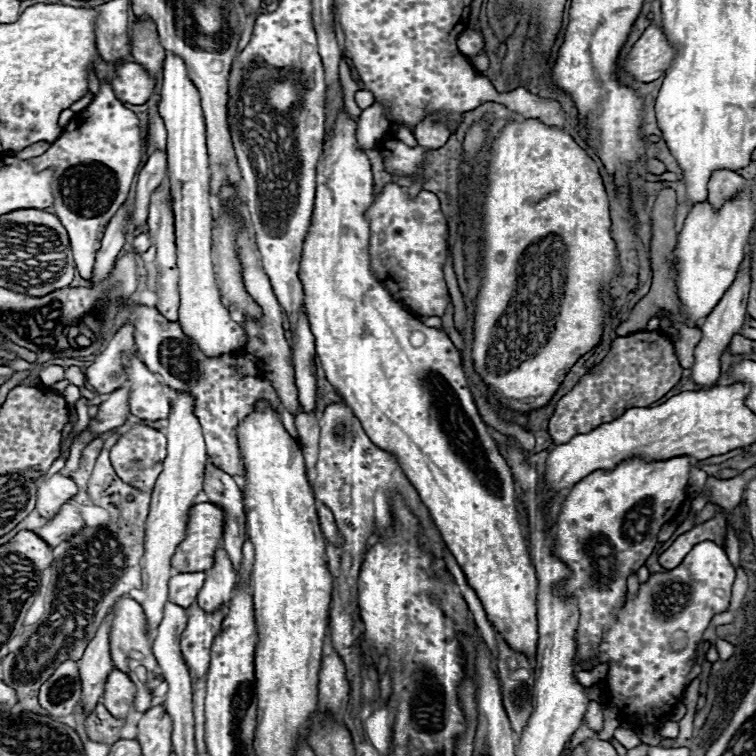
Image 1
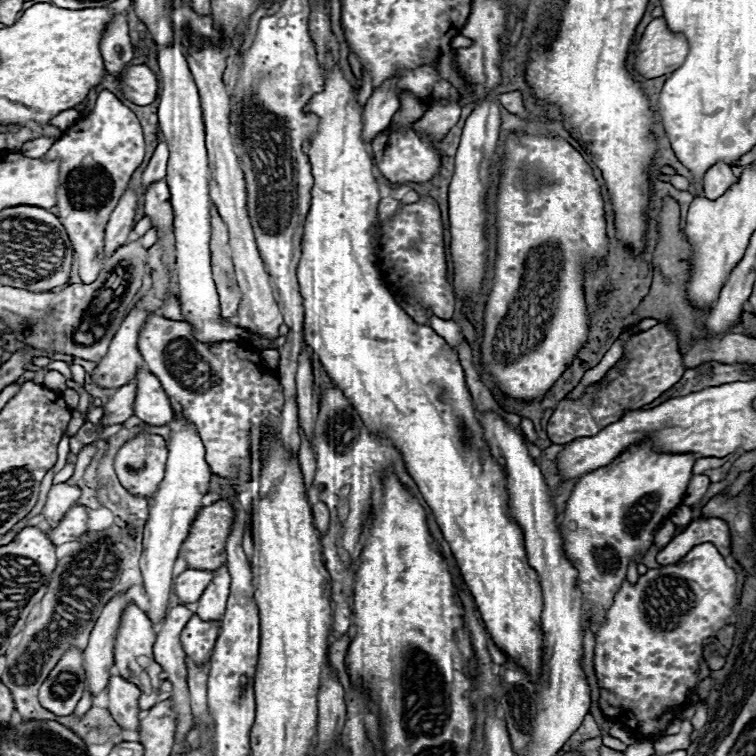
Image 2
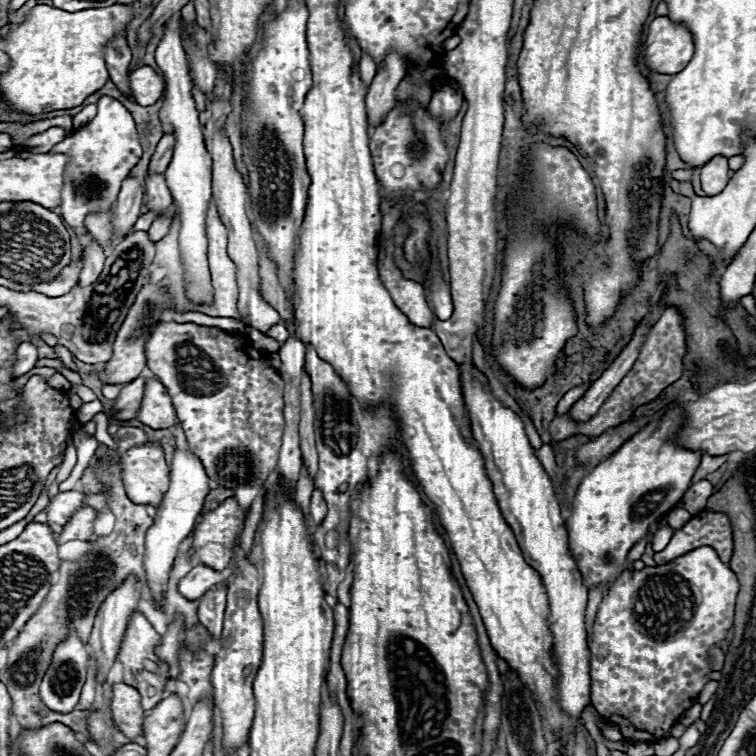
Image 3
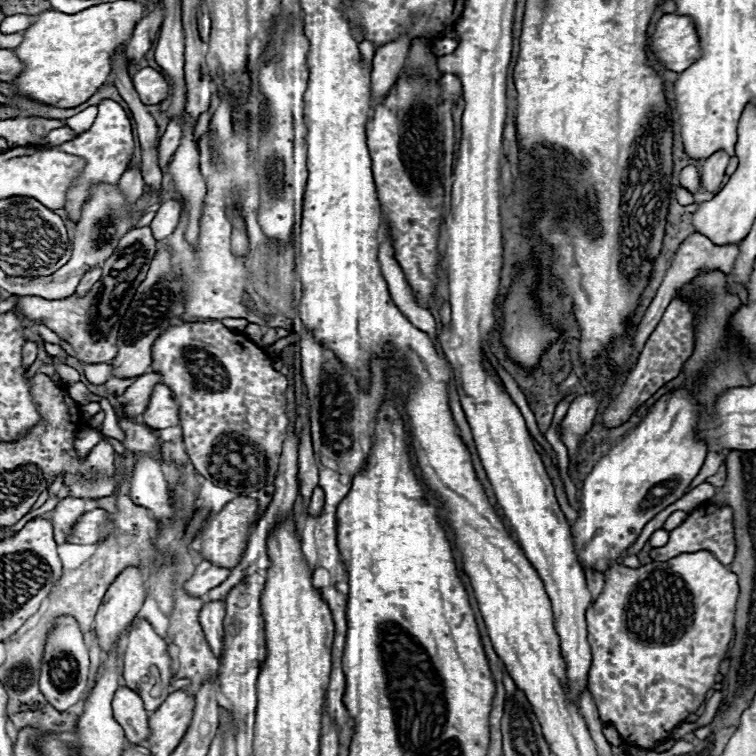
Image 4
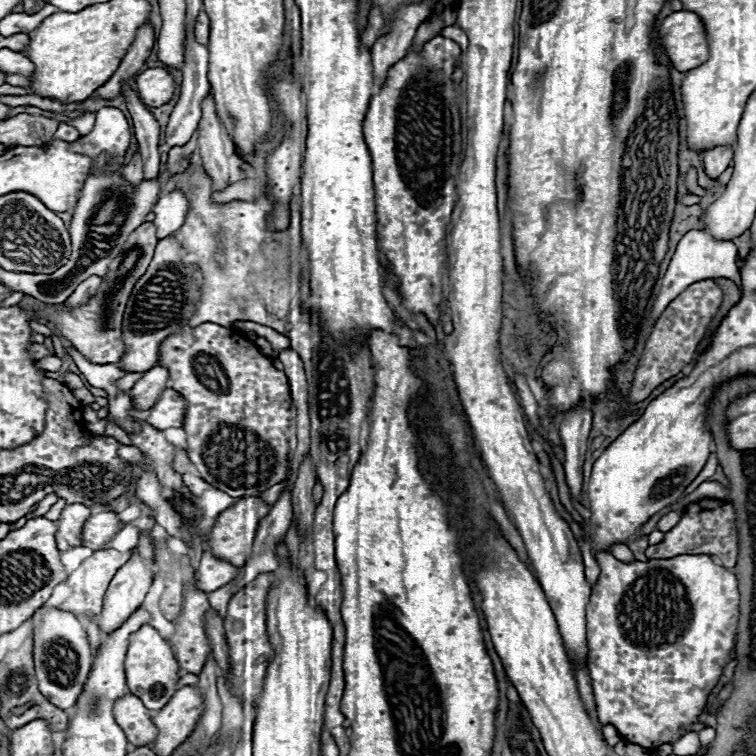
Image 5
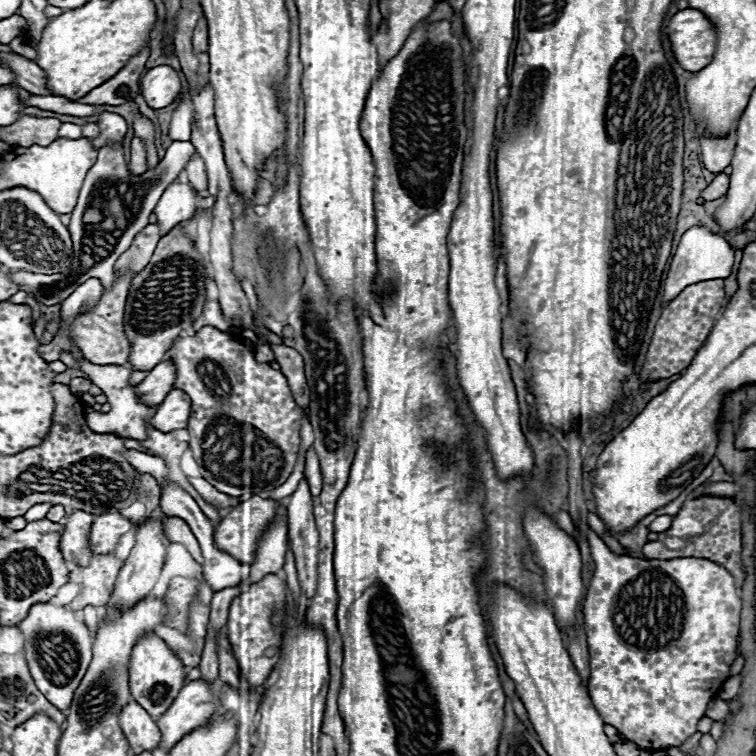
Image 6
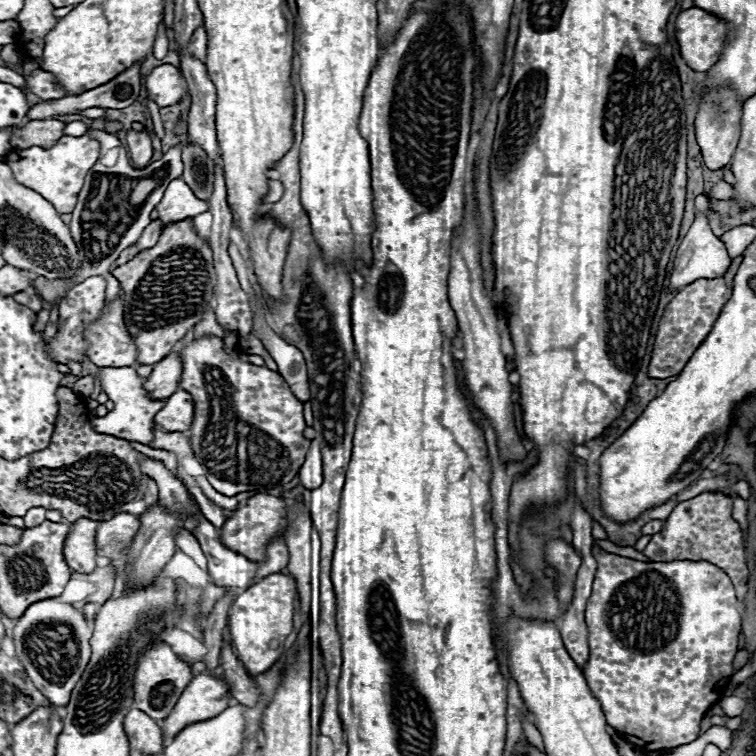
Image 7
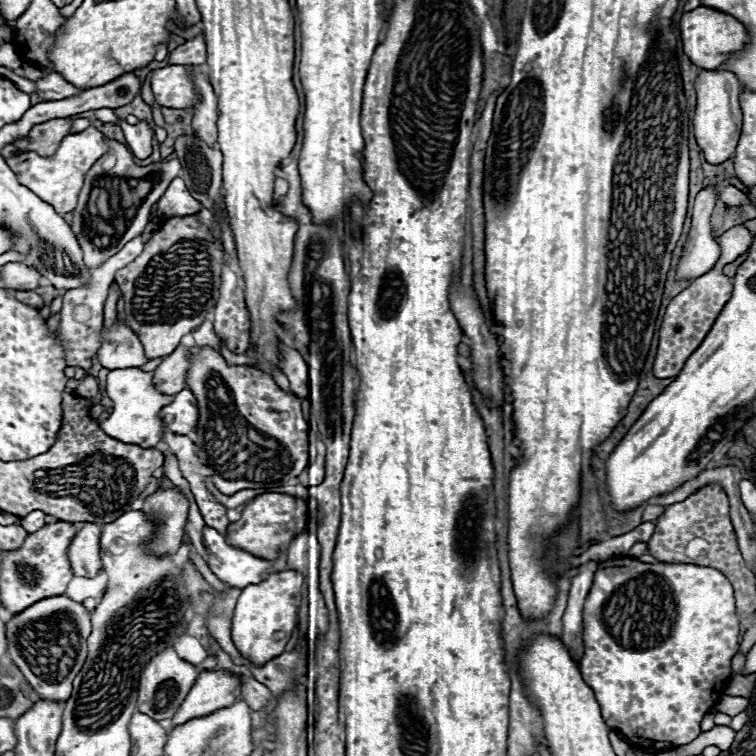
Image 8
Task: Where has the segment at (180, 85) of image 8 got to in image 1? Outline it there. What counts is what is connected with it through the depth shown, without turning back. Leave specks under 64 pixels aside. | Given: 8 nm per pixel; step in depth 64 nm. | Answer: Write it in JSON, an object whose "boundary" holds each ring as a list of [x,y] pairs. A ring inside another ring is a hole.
{"boundary":[[[118,62],[114,68],[112,90],[120,102],[144,104],[154,92],[154,80],[134,62]]]}

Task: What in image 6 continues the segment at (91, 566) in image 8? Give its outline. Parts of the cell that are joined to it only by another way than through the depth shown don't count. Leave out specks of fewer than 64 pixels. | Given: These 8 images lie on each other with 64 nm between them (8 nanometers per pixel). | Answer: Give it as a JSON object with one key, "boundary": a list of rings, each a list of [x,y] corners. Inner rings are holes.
{"boundary":[[[74,510],[66,516],[64,532],[60,536],[60,550],[66,560],[76,560],[80,566],[88,564],[90,554],[80,556],[88,552],[88,524],[92,524],[94,516],[84,510]]]}

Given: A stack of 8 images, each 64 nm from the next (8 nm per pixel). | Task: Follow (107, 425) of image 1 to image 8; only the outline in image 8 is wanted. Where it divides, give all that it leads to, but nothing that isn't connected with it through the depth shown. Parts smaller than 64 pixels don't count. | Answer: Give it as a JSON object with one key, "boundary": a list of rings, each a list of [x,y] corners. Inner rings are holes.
{"boundary":[[[178,346],[172,354],[162,358],[160,366],[154,370],[154,388],[160,394],[176,394],[186,384],[186,372],[188,372],[188,356],[190,350],[184,346]]]}

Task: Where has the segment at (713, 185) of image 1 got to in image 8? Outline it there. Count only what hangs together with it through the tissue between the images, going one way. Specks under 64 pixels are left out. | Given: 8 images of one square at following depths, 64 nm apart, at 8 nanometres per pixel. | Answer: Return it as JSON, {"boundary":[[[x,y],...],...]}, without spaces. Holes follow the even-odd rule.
{"boundary":[[[700,70],[700,76],[696,78],[696,92],[698,92],[698,104],[694,114],[694,134],[698,140],[698,146],[702,148],[708,164],[722,164],[726,162],[738,144],[740,138],[740,126],[742,126],[742,112],[738,104],[740,96],[740,84],[736,76],[724,70]]]}

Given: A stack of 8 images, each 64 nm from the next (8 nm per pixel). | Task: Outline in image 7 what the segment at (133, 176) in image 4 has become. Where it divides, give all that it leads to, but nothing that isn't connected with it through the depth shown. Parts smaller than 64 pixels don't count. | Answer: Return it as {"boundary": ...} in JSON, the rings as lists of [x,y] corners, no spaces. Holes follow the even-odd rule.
{"boundary":[[[128,130],[128,150],[130,150],[130,158],[132,158],[134,168],[136,170],[146,168],[152,158],[152,144],[150,144],[148,132]]]}

